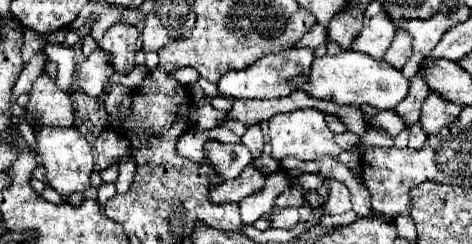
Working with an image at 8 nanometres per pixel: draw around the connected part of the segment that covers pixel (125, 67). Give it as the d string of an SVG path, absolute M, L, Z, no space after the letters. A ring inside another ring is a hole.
M115 23L99 41L99 47L109 53L109 65L117 73L129 73L135 67L135 43L139 31L125 23Z

